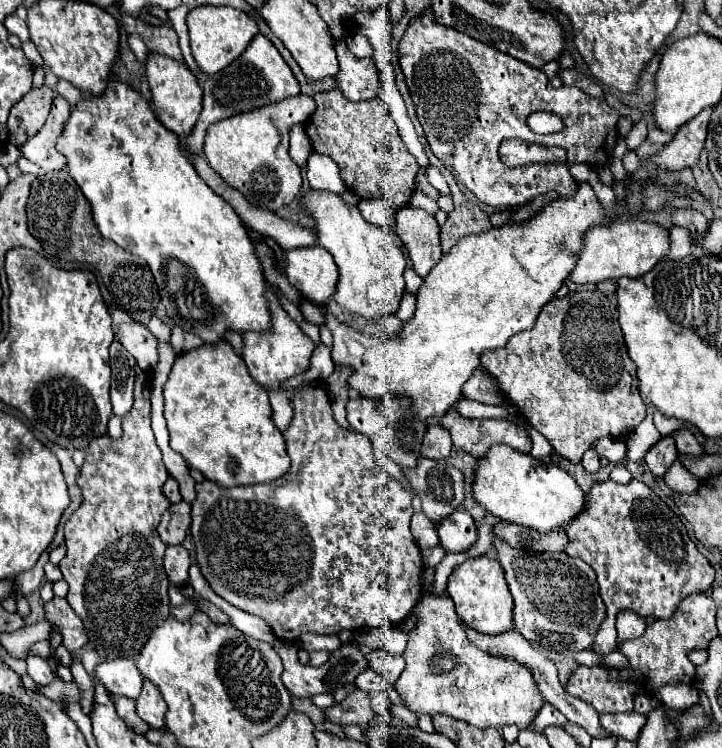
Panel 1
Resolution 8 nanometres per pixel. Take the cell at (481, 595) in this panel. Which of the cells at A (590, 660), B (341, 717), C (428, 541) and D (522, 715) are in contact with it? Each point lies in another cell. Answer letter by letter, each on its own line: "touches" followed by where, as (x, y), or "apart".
A: apart
B: apart
C: apart
D: touches (455, 608)

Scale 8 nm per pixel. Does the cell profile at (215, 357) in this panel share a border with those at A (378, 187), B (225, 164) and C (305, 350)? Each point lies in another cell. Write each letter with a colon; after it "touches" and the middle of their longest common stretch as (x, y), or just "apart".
A: apart
B: apart
C: touches (252, 376)

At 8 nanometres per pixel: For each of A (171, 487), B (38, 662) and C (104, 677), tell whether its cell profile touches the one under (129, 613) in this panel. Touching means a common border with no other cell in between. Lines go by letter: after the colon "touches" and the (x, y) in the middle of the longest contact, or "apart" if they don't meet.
A: touches (163, 491)
B: apart
C: touches (120, 656)

